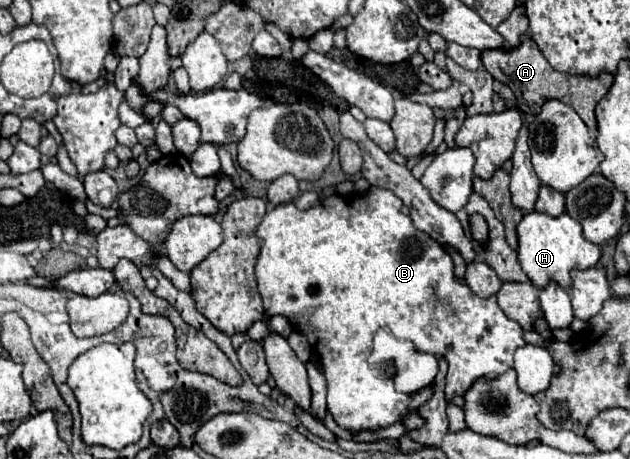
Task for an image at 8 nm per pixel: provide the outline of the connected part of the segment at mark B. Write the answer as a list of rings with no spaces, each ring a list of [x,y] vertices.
[[[370,187],[366,193],[356,193],[356,195],[332,195],[332,197],[326,197],[322,199],[316,207],[308,209],[308,211],[300,211],[294,203],[282,203],[282,205],[276,205],[272,211],[266,213],[266,217],[262,219],[262,223],[258,225],[258,231],[256,231],[256,237],[262,241],[262,247],[260,247],[260,253],[258,253],[258,261],[256,261],[256,279],[258,279],[258,291],[262,295],[262,301],[264,301],[264,311],[266,315],[284,315],[292,327],[300,333],[306,335],[314,355],[318,357],[318,361],[322,363],[324,367],[324,377],[326,377],[326,383],[328,383],[328,411],[332,413],[334,421],[344,427],[344,429],[350,429],[350,431],[364,431],[364,429],[382,429],[382,427],[388,427],[392,423],[396,423],[398,419],[404,417],[404,425],[406,429],[418,429],[422,427],[422,419],[418,417],[418,413],[412,413],[412,415],[406,415],[406,407],[412,399],[412,395],[404,395],[404,393],[396,393],[394,389],[394,383],[392,379],[386,379],[384,375],[384,367],[372,367],[366,363],[368,359],[368,353],[372,349],[372,339],[374,339],[374,333],[384,327],[388,331],[392,331],[394,337],[398,339],[408,339],[416,345],[418,351],[424,351],[424,353],[432,353],[436,357],[444,355],[448,359],[448,375],[446,375],[446,401],[450,401],[454,395],[464,395],[470,385],[480,379],[480,377],[498,377],[500,373],[504,373],[508,367],[512,367],[512,355],[518,347],[526,345],[526,341],[522,339],[522,327],[508,319],[502,309],[498,307],[496,303],[496,297],[488,297],[488,299],[480,299],[476,297],[470,287],[466,285],[466,281],[460,281],[454,277],[454,263],[452,263],[452,257],[444,251],[442,245],[438,245],[430,235],[418,231],[414,225],[412,225],[412,219],[408,215],[402,213],[402,199],[398,199],[394,193],[390,193],[388,189],[378,189],[378,187]]]

